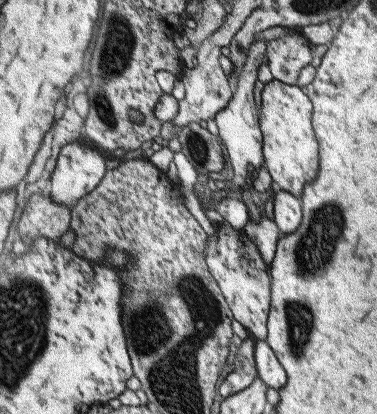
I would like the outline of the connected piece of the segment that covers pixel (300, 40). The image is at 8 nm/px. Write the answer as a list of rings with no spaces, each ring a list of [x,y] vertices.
[[[293,33],[266,42],[267,65],[276,80],[296,85],[298,74],[312,62],[312,43],[303,34]]]

